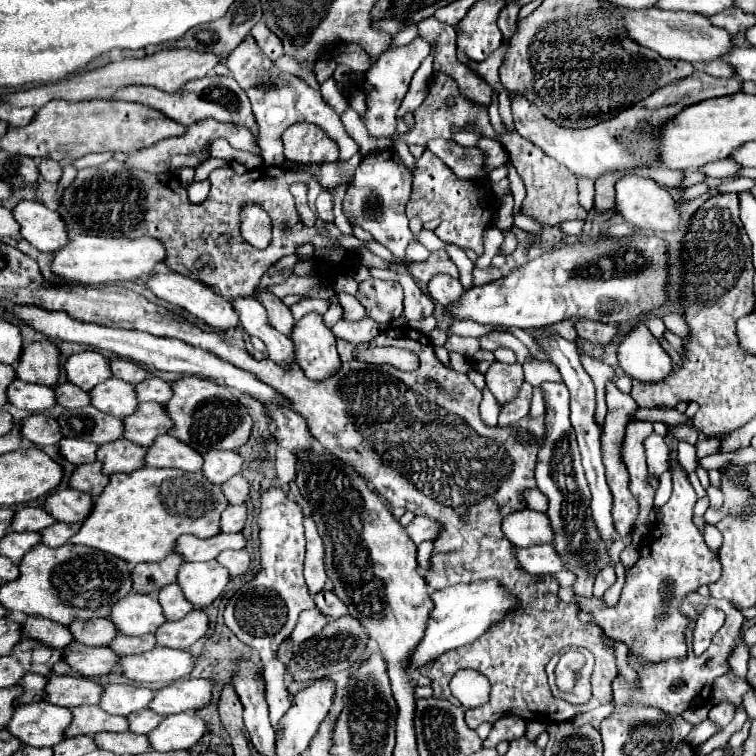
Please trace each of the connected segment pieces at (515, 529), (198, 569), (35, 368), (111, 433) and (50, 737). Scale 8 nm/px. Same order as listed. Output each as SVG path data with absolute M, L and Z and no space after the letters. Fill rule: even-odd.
M522 509L502 519L502 533L514 547L530 547L540 543L552 543L554 531L546 513Z
M218 561L184 563L178 573L178 585L196 609L204 609L218 599L228 583L230 573Z
M38 341L24 345L22 359L16 367L18 379L54 387L60 377L60 351L54 341Z
M92 405L80 407L80 409L66 409L58 417L58 423L62 427L64 437L84 439L96 445L112 443L120 439L124 433L122 419L114 415L106 415Z
M40 701L16 707L12 721L8 723L8 731L16 735L24 745L54 747L64 739L64 731L70 721L70 709Z

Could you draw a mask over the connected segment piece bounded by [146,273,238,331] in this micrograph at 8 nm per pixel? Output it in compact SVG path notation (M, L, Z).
M154 273L146 285L158 299L164 299L180 309L186 309L188 313L192 313L194 317L198 317L200 321L204 321L206 325L218 331L228 331L230 327L238 325L238 313L234 311L230 301L222 299L222 295L216 295L214 291L210 291L210 287L206 287L204 283L198 283L196 279L190 279L178 273Z

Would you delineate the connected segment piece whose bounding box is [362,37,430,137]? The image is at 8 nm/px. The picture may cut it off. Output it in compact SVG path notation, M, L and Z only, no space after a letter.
M416 37L406 47L384 51L378 57L376 65L366 71L364 77L372 89L370 89L370 93L366 93L366 115L362 117L362 121L364 121L364 125L372 137L392 137L396 133L398 107L400 107L400 103L408 91L412 75L416 73L420 63L428 57L428 53L430 53L430 45L422 37Z

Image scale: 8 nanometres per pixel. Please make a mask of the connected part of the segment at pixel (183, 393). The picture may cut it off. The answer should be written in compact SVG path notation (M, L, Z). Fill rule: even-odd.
M190 375L172 383L172 389L174 397L166 405L168 415L174 421L174 427L168 431L172 437L178 437L180 441L188 443L198 453L208 453L212 449L236 451L248 441L252 417L228 387L218 385L212 379Z

